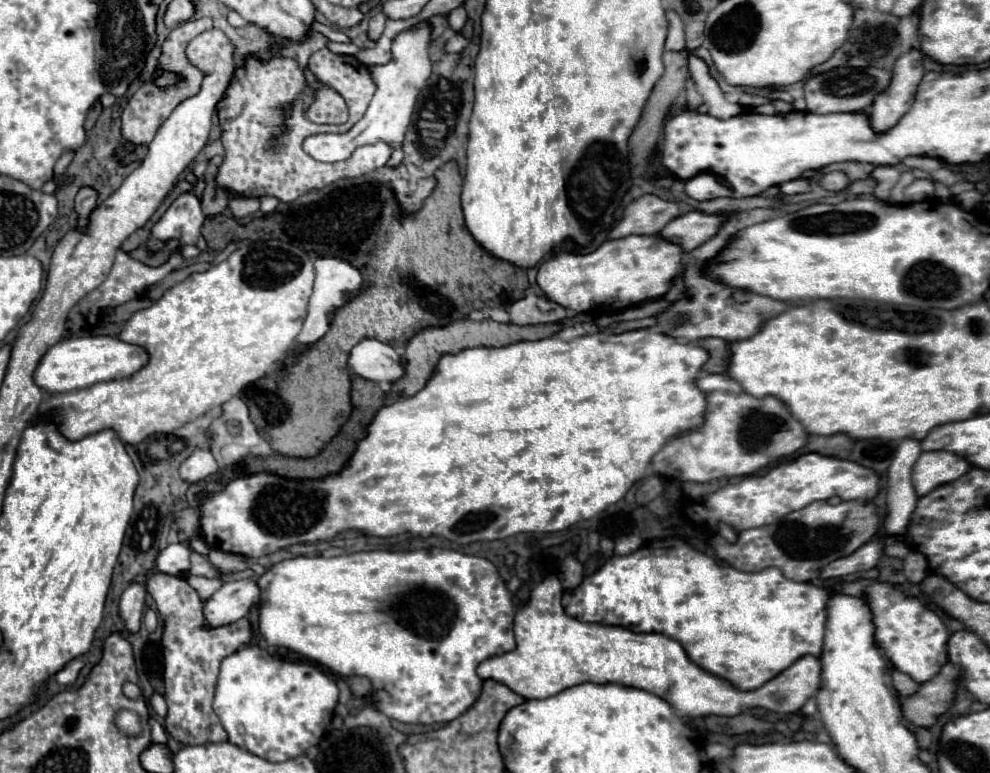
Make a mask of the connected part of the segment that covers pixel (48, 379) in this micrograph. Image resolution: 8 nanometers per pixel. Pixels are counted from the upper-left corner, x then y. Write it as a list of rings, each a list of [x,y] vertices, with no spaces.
[[[87,336],[87,338],[69,338],[57,342],[43,356],[39,368],[35,370],[35,384],[49,392],[71,392],[79,388],[93,386],[105,380],[129,378],[149,362],[149,352],[137,344],[123,342],[113,336]]]

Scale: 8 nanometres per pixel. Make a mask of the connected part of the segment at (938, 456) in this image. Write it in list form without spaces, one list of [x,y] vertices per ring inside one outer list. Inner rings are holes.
[[[921,452],[911,474],[915,492],[919,498],[923,498],[931,490],[961,478],[965,472],[969,472],[969,468],[971,464],[953,452]]]

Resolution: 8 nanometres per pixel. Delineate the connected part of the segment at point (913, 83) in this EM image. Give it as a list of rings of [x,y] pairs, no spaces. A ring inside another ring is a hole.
[[[911,50],[895,62],[891,86],[877,96],[869,112],[869,124],[877,134],[893,128],[911,108],[917,86],[925,74],[921,62],[923,54],[919,50]]]

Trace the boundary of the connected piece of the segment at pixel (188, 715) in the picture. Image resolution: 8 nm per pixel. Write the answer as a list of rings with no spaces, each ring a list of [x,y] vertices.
[[[155,572],[147,580],[147,590],[153,596],[159,616],[163,620],[163,680],[165,680],[165,730],[185,746],[197,746],[207,742],[225,742],[227,732],[213,712],[213,692],[219,676],[219,664],[225,656],[247,646],[253,636],[249,618],[239,618],[237,622],[207,628],[205,626],[205,602],[199,592],[189,586],[187,578],[175,578]]]

